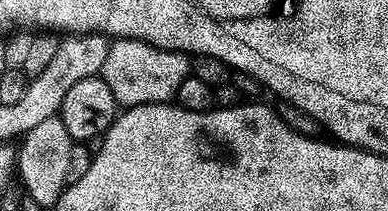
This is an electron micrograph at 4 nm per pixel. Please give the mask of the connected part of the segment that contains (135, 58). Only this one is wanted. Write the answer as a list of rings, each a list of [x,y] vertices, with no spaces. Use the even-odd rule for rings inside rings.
[[[119,38],[110,45],[99,76],[107,88],[111,88],[111,96],[115,96],[118,107],[128,108],[172,103],[177,97],[179,84],[183,84],[190,74],[190,59],[178,50],[164,50],[146,42]]]

